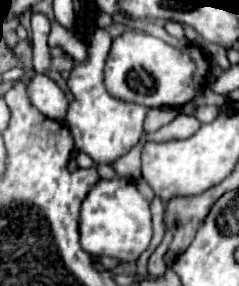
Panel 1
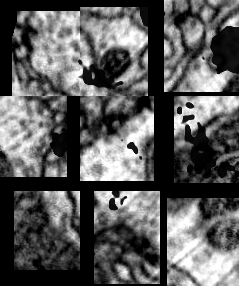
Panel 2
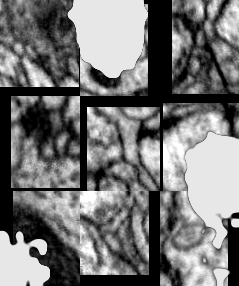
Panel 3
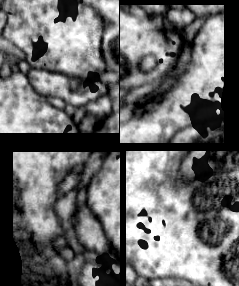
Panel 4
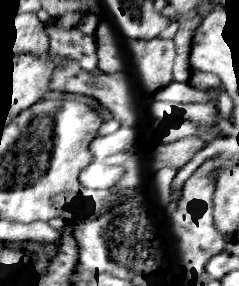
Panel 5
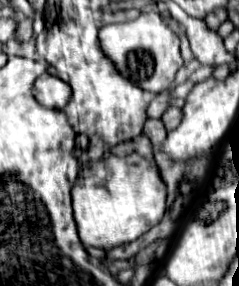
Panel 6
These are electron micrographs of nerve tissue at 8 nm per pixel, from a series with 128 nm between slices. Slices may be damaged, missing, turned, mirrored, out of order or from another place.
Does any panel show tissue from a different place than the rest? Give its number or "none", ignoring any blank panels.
5

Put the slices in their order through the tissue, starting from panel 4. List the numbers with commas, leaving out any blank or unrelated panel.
4, 2, 6, 1, 3

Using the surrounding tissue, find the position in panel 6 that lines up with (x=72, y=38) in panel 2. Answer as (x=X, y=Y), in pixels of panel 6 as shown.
(x=67, y=29)

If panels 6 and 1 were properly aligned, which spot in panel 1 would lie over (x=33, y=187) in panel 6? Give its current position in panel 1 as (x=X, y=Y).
(x=35, y=194)

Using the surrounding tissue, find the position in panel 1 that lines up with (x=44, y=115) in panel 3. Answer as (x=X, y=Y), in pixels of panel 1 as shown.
(x=53, y=136)

